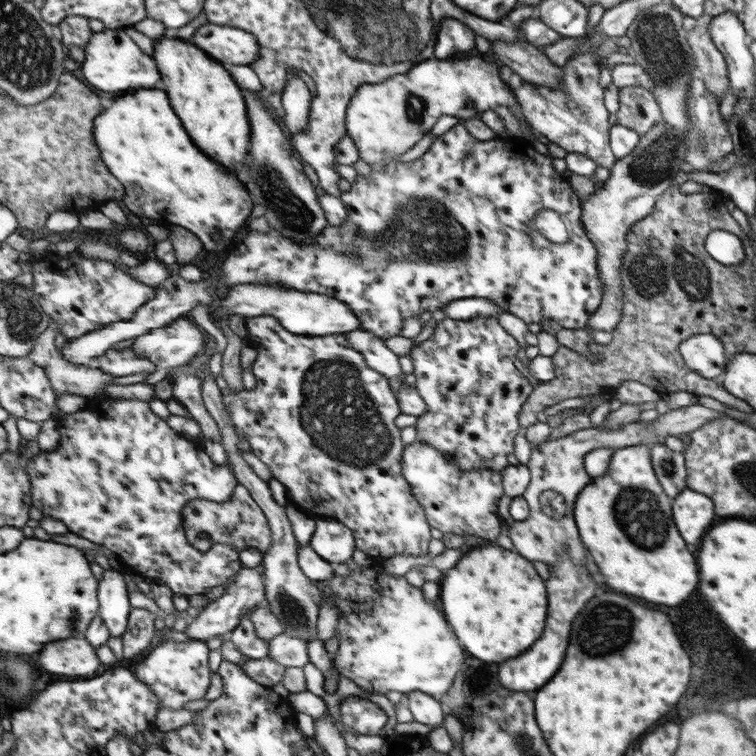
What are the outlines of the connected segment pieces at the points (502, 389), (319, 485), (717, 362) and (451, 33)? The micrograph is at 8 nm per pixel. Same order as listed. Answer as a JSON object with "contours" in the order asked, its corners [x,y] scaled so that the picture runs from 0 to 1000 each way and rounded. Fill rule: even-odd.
{"contours":[[[[634,418],[616,425],[590,419],[579,427],[574,442],[544,460],[550,497],[548,512],[565,534],[565,544],[549,560],[556,582],[583,594],[591,608],[599,608],[611,623],[664,623],[667,616],[672,618],[669,606],[676,606],[680,577],[689,562],[685,561],[685,548],[704,521],[698,501],[680,484],[685,454],[661,431],[656,418]]],[[[364,418],[351,419],[324,419],[325,435],[328,437],[328,455],[340,463],[340,472],[333,487],[340,509],[336,515],[320,515],[315,519],[300,512],[292,516],[294,532],[298,544],[310,562],[316,582],[325,581],[331,587],[332,602],[341,604],[360,626],[360,634],[369,635],[377,644],[377,651],[385,665],[398,675],[414,681],[415,684],[442,685],[451,689],[460,698],[467,700],[472,713],[474,728],[491,741],[495,737],[519,738],[524,733],[544,733],[556,735],[566,731],[566,720],[571,714],[569,709],[569,694],[565,683],[561,683],[562,673],[558,672],[556,663],[546,655],[541,636],[533,630],[534,604],[532,603],[532,582],[529,582],[529,569],[521,561],[524,550],[529,548],[526,540],[528,529],[516,516],[513,500],[507,495],[492,489],[481,476],[476,466],[468,463],[458,448],[458,442],[444,442],[433,444],[403,444],[382,439]]],[[[927,440],[903,450],[899,458],[903,475],[919,493],[948,503],[959,492],[962,466],[952,448]]],[[[595,24],[587,26],[582,42],[579,42],[579,53],[577,53],[577,77],[595,78],[610,75],[608,71],[619,71],[630,63],[630,45],[611,29]],[[627,45],[627,48],[624,48]]]]}

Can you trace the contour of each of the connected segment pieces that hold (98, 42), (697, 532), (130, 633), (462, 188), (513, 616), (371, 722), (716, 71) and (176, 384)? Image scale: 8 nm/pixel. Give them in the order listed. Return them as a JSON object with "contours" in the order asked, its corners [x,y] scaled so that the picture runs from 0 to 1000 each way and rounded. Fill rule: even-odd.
{"contours":[[[[142,38],[127,42],[114,63],[114,81],[108,86],[112,103],[140,122],[188,120],[190,116],[206,116],[212,97],[206,82],[190,69],[177,50],[165,38]]],[[[910,643],[890,659],[894,696],[913,714],[913,722],[926,722],[929,709],[942,698],[947,688],[944,668],[940,657]]],[[[177,804],[171,820],[171,833],[163,841],[164,868],[177,870],[188,865],[193,857],[204,851],[204,820],[209,813],[190,804]]],[[[608,160],[590,176],[578,180],[558,209],[536,216],[525,212],[513,213],[507,225],[492,225],[492,230],[487,234],[474,230],[474,237],[464,243],[463,253],[451,258],[451,267],[460,279],[458,295],[447,300],[434,296],[431,303],[423,311],[417,311],[411,320],[389,320],[373,313],[373,310],[368,310],[360,303],[351,310],[329,304],[328,313],[320,321],[311,324],[302,341],[291,351],[295,365],[280,366],[280,372],[286,378],[291,372],[296,372],[307,380],[311,376],[339,377],[368,373],[381,381],[399,384],[399,386],[440,392],[456,399],[463,410],[467,410],[467,414],[475,419],[479,438],[489,439],[508,450],[517,444],[530,443],[532,434],[536,433],[536,426],[542,419],[554,418],[563,410],[573,413],[586,407],[594,399],[610,394],[644,394],[660,402],[660,407],[664,407],[665,413],[684,418],[698,430],[728,423],[739,434],[754,437],[772,435],[780,417],[795,406],[798,373],[791,354],[791,331],[786,319],[776,311],[774,299],[767,296],[770,294],[767,291],[770,267],[762,259],[762,254],[754,249],[754,243],[743,235],[743,230],[738,230],[730,222],[730,212],[725,209],[725,204],[712,202],[706,197],[704,187],[692,180],[690,183],[657,180],[647,187],[632,187],[619,176],[612,161]],[[717,278],[730,278],[741,286],[741,291],[746,294],[753,310],[751,320],[734,323],[709,306],[709,286]]],[[[643,722],[627,728],[611,735],[598,754],[587,757],[582,772],[582,796],[585,804],[590,804],[590,820],[595,820],[595,828],[611,847],[616,862],[622,862],[627,870],[638,876],[667,876],[672,870],[685,868],[685,857],[688,862],[698,860],[720,833],[722,799],[725,799],[720,770],[706,754],[704,743],[661,722]]],[[[474,921],[455,925],[448,937],[450,952],[476,972],[501,972],[513,955],[511,942],[500,931]]],[[[929,19],[922,25],[921,36],[911,40],[907,46],[923,102],[931,107],[934,116],[942,124],[955,130],[968,114],[958,71],[943,57],[938,44],[938,28],[942,24],[942,20]]],[[[241,483],[231,492],[231,500],[226,505],[229,509],[228,526],[247,540],[251,553],[266,563],[266,571],[271,579],[292,586],[292,571],[287,558],[278,550],[269,533],[266,503],[251,495],[246,483]]]]}

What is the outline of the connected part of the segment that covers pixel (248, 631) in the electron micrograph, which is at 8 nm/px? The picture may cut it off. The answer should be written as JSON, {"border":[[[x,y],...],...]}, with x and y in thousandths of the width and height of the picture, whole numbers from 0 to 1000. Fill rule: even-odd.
{"border":[[[333,803],[329,808],[320,813],[319,824],[300,840],[300,844],[307,848],[317,865],[327,868],[333,873],[344,873],[352,870],[356,860],[356,848],[344,844],[337,835],[331,813],[337,804]]]}

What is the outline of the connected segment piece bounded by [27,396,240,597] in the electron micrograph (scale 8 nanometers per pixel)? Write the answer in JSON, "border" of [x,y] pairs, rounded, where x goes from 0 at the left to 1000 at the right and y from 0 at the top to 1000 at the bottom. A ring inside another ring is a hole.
{"border":[[[128,524],[124,525],[123,528],[119,528],[116,532],[116,536],[110,540],[108,542],[104,542],[101,546],[95,546],[94,549],[90,549],[86,556],[81,557],[81,573],[82,573],[82,587],[81,591],[71,598],[60,598],[56,597],[52,602],[49,602],[44,610],[40,610],[36,612],[38,624],[42,627],[42,640],[44,640],[44,660],[45,660],[45,668],[48,672],[52,672],[58,681],[67,683],[73,687],[77,687],[82,690],[85,690],[91,698],[94,704],[102,705],[104,709],[111,710],[118,713],[119,716],[123,716],[124,718],[130,721],[138,721],[142,725],[144,725],[147,729],[153,731],[157,737],[163,739],[163,743],[167,746],[167,749],[175,750],[175,753],[184,761],[188,761],[192,767],[197,769],[198,766],[201,767],[214,767],[222,778],[226,778],[229,782],[229,786],[239,786],[243,787],[245,790],[250,790],[258,786],[274,786],[275,780],[279,778],[287,776],[287,775],[294,775],[299,772],[299,765],[304,765],[307,759],[312,759],[315,754],[317,754],[317,741],[315,741],[315,729],[311,726],[311,722],[307,720],[291,720],[286,718],[283,722],[278,724],[278,728],[275,730],[265,730],[262,726],[257,725],[254,720],[251,720],[251,716],[249,713],[249,706],[245,704],[243,700],[243,672],[249,669],[250,661],[257,661],[257,660],[272,660],[272,661],[279,661],[287,665],[291,664],[302,664],[306,660],[306,656],[310,655],[310,643],[315,640],[312,638],[312,632],[304,627],[304,622],[302,618],[296,615],[288,615],[283,611],[283,608],[276,603],[276,599],[270,598],[270,595],[257,595],[257,593],[262,593],[259,587],[254,587],[251,582],[246,582],[246,579],[241,579],[238,577],[238,573],[230,570],[229,566],[225,566],[225,562],[220,558],[213,552],[209,552],[206,548],[204,548],[202,544],[197,541],[197,534],[196,532],[190,529],[184,529],[180,526],[169,528],[169,526],[155,526],[155,528],[148,528],[143,526],[139,524]]]}

